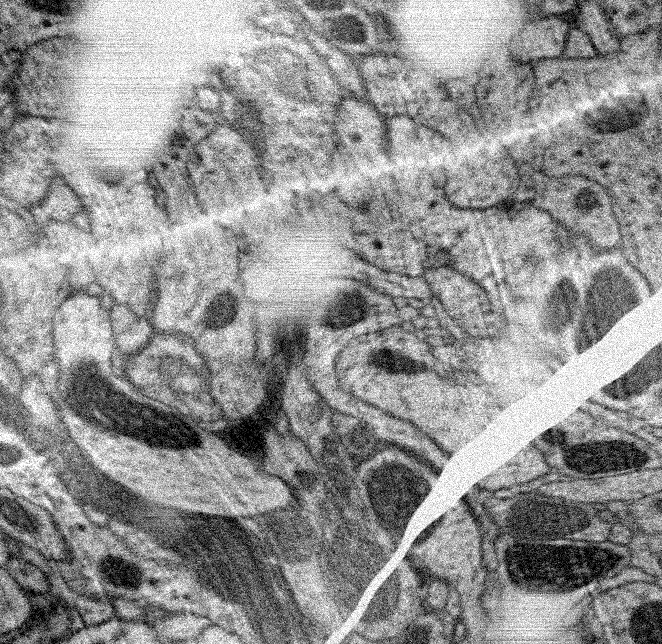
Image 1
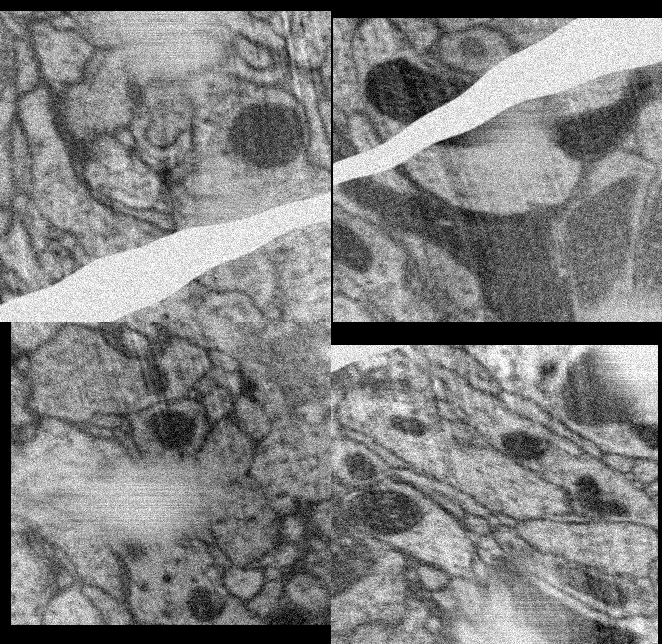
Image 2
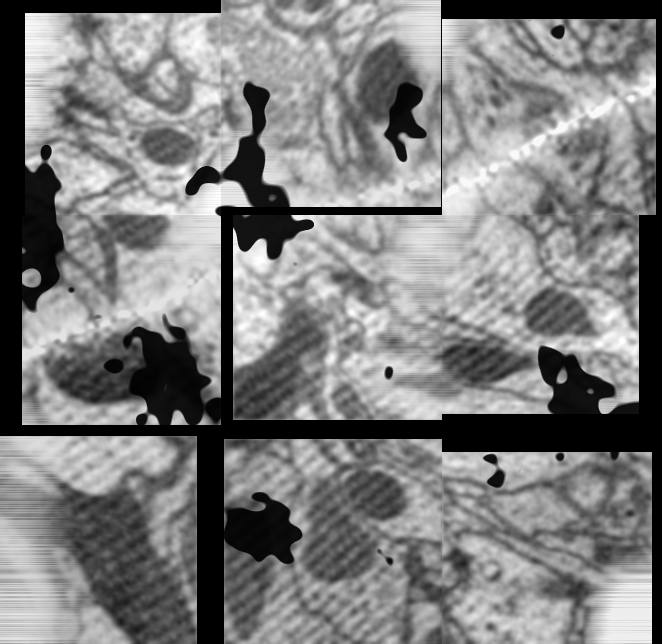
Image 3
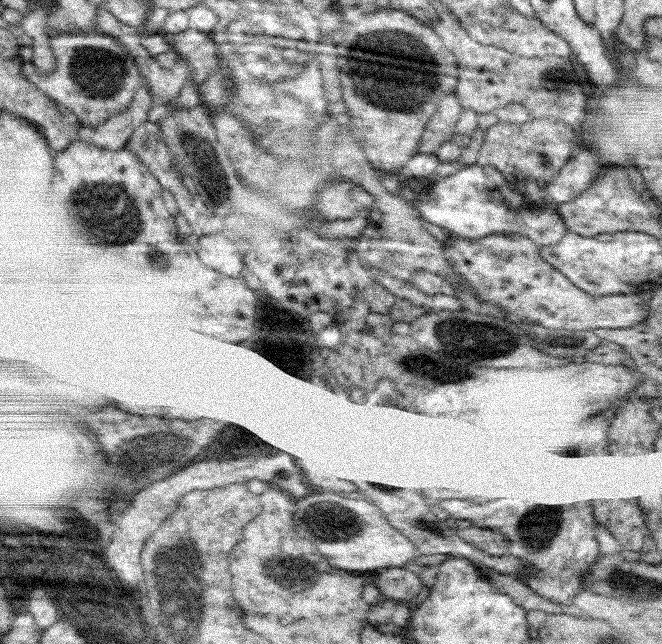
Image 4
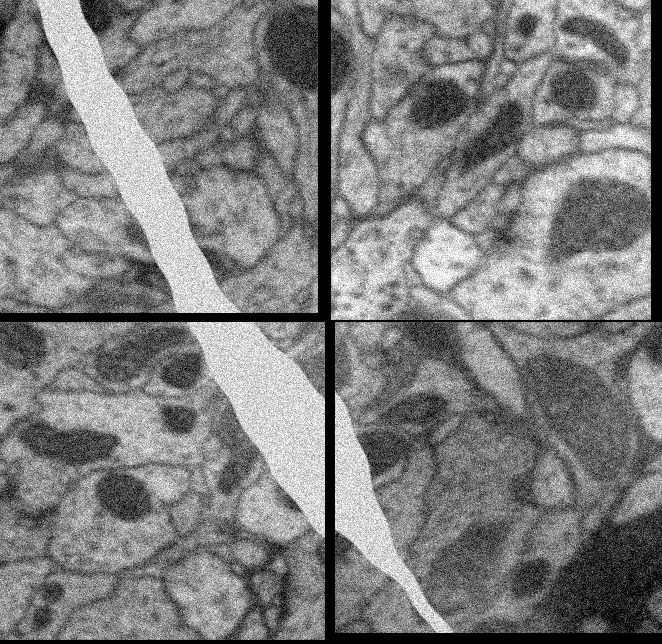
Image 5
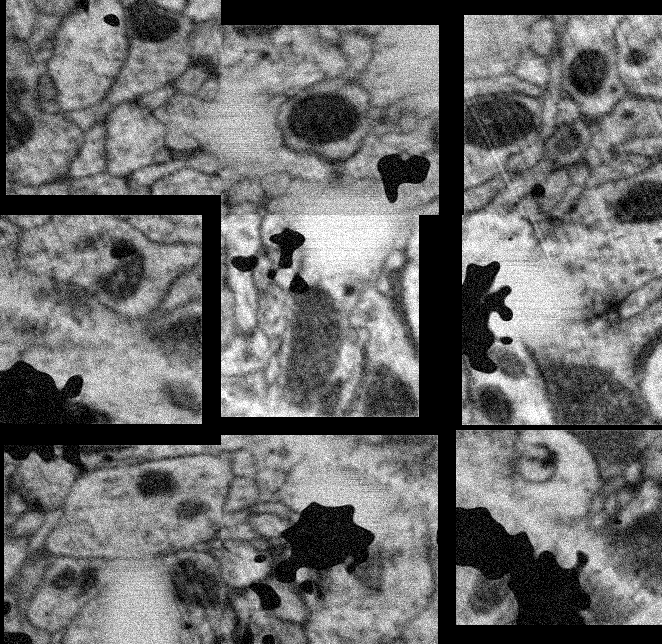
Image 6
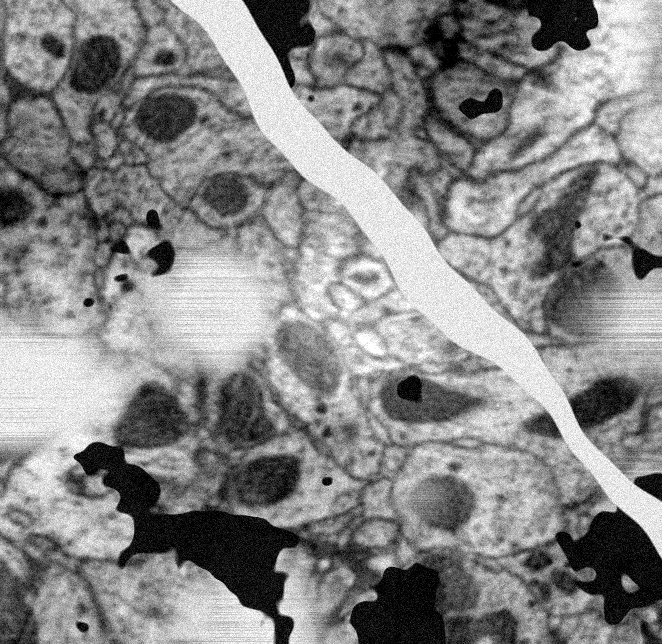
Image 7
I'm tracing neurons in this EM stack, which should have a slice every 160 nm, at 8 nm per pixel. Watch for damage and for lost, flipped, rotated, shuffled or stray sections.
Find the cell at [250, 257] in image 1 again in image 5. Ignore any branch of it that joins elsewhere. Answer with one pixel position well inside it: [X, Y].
[446, 254]

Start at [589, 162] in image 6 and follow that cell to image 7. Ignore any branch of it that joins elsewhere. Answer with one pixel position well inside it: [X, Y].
[34, 140]

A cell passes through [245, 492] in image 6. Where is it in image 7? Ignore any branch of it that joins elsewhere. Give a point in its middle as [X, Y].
[374, 499]

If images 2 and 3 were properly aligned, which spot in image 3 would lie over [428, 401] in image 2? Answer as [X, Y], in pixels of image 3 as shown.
[437, 362]

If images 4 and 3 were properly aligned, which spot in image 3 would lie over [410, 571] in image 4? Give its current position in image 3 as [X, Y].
[431, 534]

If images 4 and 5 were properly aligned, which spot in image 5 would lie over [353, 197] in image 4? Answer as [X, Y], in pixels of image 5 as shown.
[312, 222]

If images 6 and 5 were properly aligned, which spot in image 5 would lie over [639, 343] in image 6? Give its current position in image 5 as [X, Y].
[653, 340]

